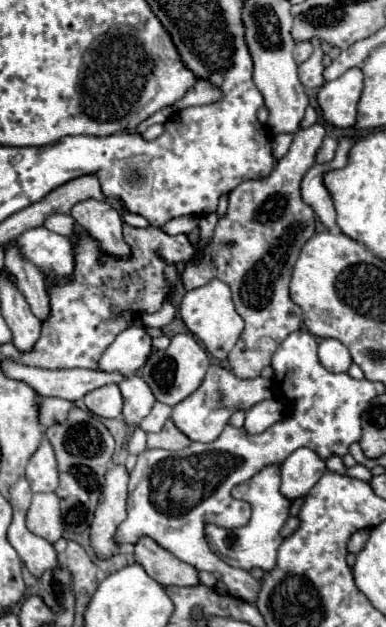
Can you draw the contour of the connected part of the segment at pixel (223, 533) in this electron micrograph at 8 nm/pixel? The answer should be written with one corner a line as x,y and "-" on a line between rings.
267,465
263,467
259,473
255,473
255,477
251,477
249,481
237,485
233,489
233,497
237,499
245,499
251,505
251,519
247,525
243,525
241,529
221,529
217,525
207,525
205,535
209,541
209,547
213,551
217,551
221,555
221,559
225,563
229,563
231,567
239,567
239,569
263,569
263,571
273,571
277,565
277,549
281,545
281,541
285,537
281,537
281,527
285,525
287,517
289,517
289,507
291,501
281,495
279,491
281,485
281,467
279,465

